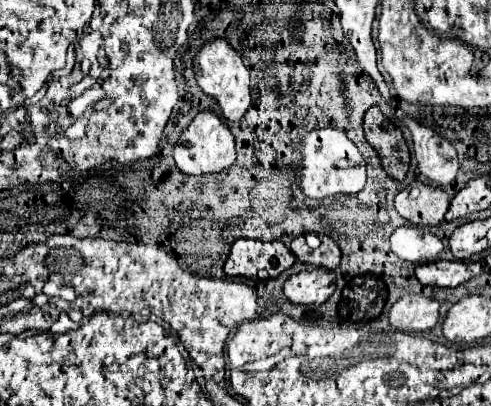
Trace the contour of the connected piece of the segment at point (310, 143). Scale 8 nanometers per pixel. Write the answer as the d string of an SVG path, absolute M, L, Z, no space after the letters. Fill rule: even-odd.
M318 129L310 131L300 141L300 153L304 155L302 163L302 191L308 197L330 197L338 193L358 193L366 185L366 167L364 157L358 147L338 129Z

